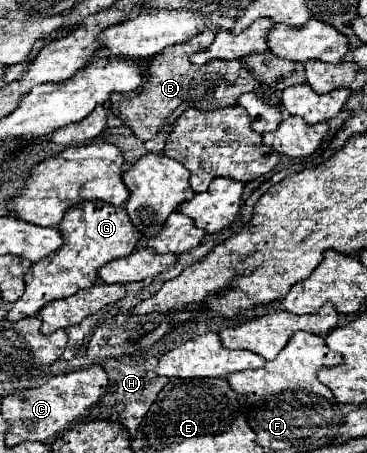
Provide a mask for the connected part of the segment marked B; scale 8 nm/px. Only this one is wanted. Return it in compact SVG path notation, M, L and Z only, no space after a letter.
M202 31L194 39L178 45L166 47L160 55L155 55L148 61L146 67L146 81L142 87L130 91L130 93L114 93L110 97L110 109L116 117L120 117L132 131L148 141L154 139L158 131L162 131L166 125L170 125L182 111L188 107L202 109L202 111L214 111L220 107L230 107L238 103L238 97L242 93L258 93L268 105L280 107L282 101L278 93L260 83L252 71L242 63L242 59L210 59L206 65L194 65L192 57L205 51L214 41L214 31Z

